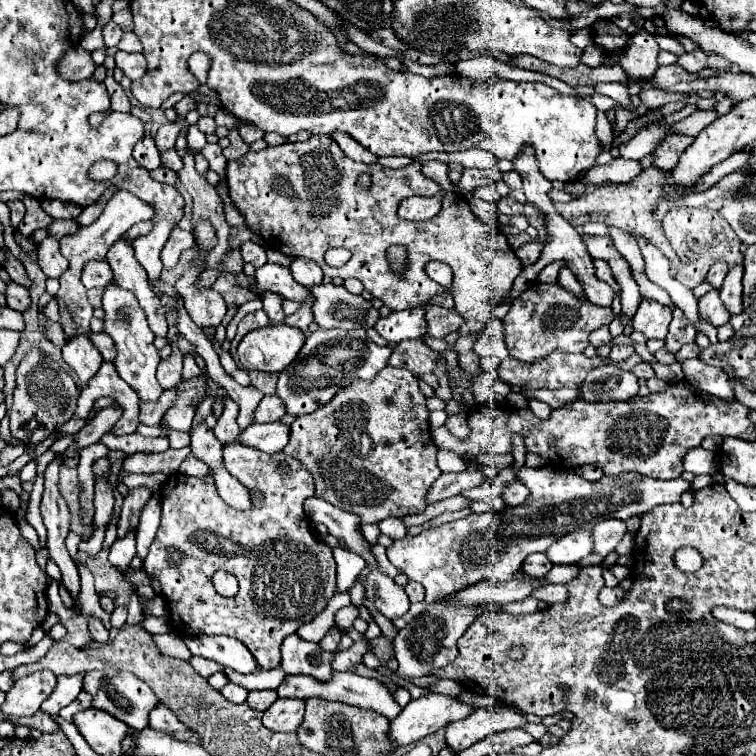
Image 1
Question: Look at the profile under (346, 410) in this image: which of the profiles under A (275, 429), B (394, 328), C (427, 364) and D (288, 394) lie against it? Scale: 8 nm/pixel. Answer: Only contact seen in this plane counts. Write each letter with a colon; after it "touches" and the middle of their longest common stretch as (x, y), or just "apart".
A: touches (288, 439)
B: apart
C: touches (404, 368)
D: touches (343, 389)

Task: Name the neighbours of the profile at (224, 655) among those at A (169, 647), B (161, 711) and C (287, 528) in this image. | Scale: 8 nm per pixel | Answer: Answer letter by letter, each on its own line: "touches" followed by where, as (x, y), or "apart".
A: touches (187, 646)
B: apart
C: touches (230, 637)

